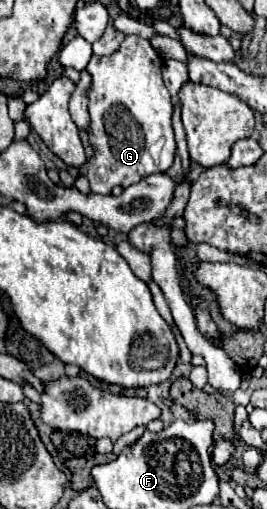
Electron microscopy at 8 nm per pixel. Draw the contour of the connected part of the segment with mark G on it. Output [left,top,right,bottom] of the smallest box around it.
[86,35,176,193]

